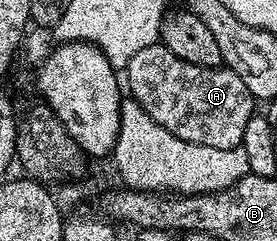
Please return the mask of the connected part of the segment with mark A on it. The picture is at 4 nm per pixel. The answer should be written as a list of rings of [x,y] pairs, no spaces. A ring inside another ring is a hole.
[[[155,42],[148,48],[138,50],[125,68],[125,87],[131,90],[130,98],[161,125],[161,129],[169,129],[173,137],[181,137],[181,141],[189,141],[197,145],[209,145],[209,149],[233,149],[242,147],[245,127],[249,125],[252,115],[257,111],[257,100],[249,93],[245,81],[237,77],[227,67],[202,67],[189,65],[189,61],[181,61],[177,53],[169,53],[162,42]]]

